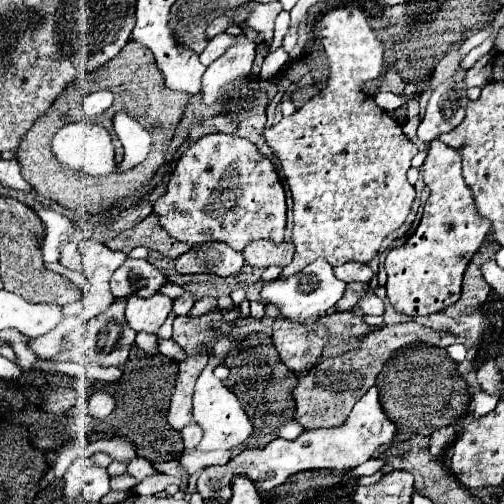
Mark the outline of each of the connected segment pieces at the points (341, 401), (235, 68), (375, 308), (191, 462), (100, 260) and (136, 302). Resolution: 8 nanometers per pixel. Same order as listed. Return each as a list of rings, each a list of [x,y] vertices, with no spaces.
[[[401,322],[395,326],[383,326],[377,332],[367,334],[361,344],[341,356],[323,358],[317,366],[313,366],[305,376],[299,376],[297,386],[293,390],[295,398],[295,420],[305,430],[317,430],[317,428],[337,428],[345,424],[349,418],[355,402],[375,384],[379,372],[383,370],[385,362],[393,356],[393,352],[405,344],[423,342],[429,346],[445,348],[455,342],[471,344],[469,340],[461,336],[453,336],[451,332],[435,332],[431,328],[419,326],[417,322]]]
[[[241,36],[239,44],[231,46],[203,74],[203,82],[201,82],[203,102],[215,104],[219,98],[225,96],[225,92],[235,80],[247,78],[251,72],[253,58],[255,58],[255,42],[247,36]]]
[[[374,274],[370,281],[369,290],[361,294],[361,297],[357,303],[359,310],[361,310],[363,314],[377,314],[377,316],[381,316],[381,314],[385,312],[385,304],[383,304],[383,300],[375,294],[375,288],[377,286],[377,274]]]
[[[191,450],[191,452],[183,452],[181,454],[181,464],[189,474],[199,472],[201,468],[207,466],[215,466],[215,464],[227,464],[231,460],[231,452],[225,450],[215,450],[215,452],[199,452],[199,450]]]
[[[82,240],[79,251],[83,258],[83,274],[89,280],[89,296],[85,297],[87,306],[91,308],[91,318],[103,312],[114,300],[109,290],[109,280],[113,272],[121,266],[127,256],[120,252],[107,248],[105,244],[97,240]]]
[[[155,294],[151,298],[129,296],[125,318],[135,332],[155,334],[163,326],[167,314],[171,312],[171,306],[173,306],[173,300],[163,294]]]

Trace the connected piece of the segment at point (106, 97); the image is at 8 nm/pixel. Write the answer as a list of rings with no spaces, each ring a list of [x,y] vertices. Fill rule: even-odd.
[[[99,90],[99,92],[91,92],[89,96],[85,96],[81,110],[85,120],[101,116],[105,110],[109,110],[113,104],[113,94],[109,90]]]

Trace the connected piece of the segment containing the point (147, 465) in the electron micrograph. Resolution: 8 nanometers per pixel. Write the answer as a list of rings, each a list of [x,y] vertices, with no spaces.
[[[135,456],[127,466],[127,473],[131,474],[139,483],[147,476],[157,473],[157,471],[149,460]]]

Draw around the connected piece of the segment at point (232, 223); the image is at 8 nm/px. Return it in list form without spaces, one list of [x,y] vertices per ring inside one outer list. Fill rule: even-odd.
[[[209,134],[191,144],[187,152],[179,158],[165,196],[159,198],[153,208],[153,212],[159,216],[159,224],[173,238],[193,246],[211,240],[225,242],[235,252],[243,252],[247,244],[257,240],[271,240],[273,244],[283,244],[285,210],[285,192],[271,160],[263,156],[253,142],[227,134]]]

